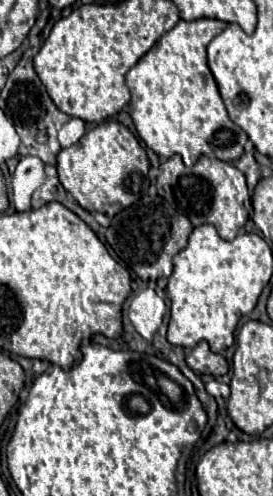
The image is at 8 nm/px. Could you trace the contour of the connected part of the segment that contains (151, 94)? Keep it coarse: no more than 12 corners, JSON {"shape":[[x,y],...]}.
{"shape":[[179,20],[125,76],[161,158],[233,162],[247,134],[207,66],[227,24]]}

